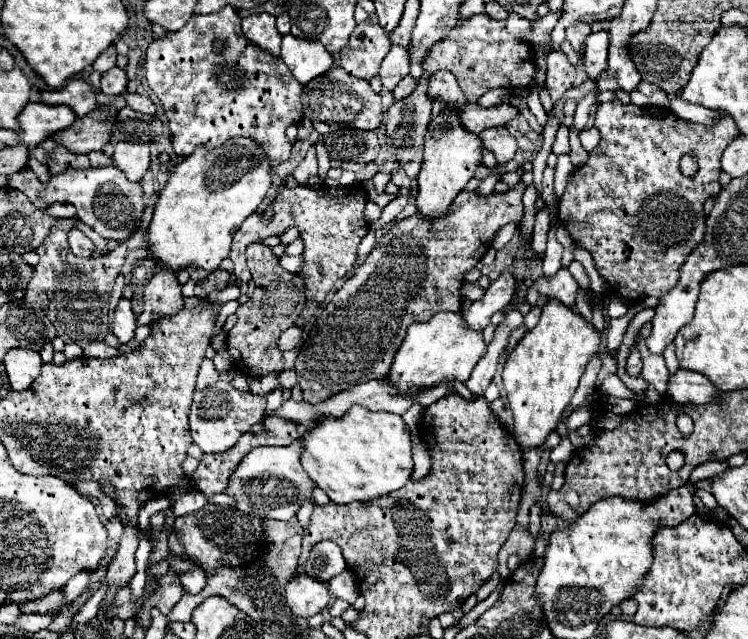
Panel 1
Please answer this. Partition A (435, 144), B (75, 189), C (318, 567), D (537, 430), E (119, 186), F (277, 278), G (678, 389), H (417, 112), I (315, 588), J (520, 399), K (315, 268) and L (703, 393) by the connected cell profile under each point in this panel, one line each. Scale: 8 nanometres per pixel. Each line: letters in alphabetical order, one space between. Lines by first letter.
A
B E
C
D J
F
G L
H
I
K

